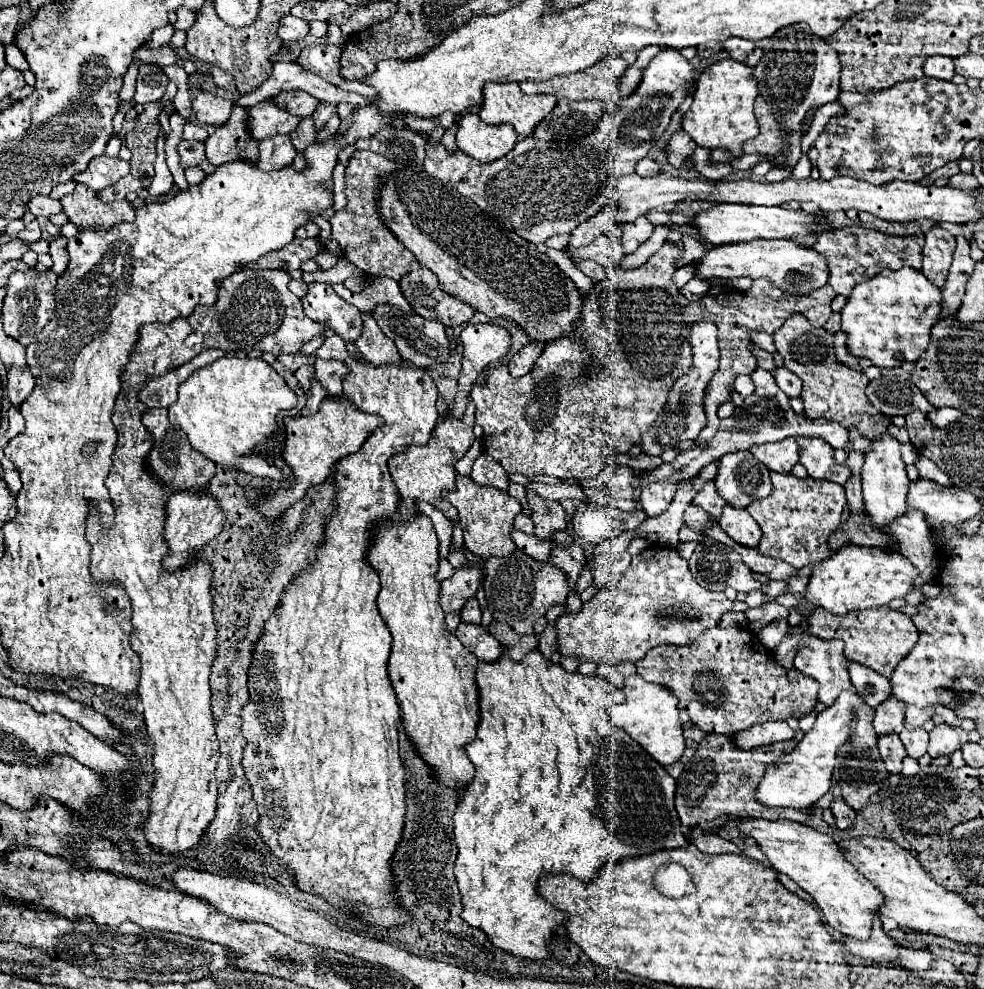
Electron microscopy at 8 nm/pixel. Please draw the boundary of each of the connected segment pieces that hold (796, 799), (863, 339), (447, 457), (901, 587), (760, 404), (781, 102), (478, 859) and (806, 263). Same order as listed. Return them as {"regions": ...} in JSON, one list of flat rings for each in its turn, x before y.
{"regions":[[[841,692,841,696,835,700,831,708,825,708,817,720,811,732,803,736,803,740,789,752,789,756,783,756,779,762,773,762,767,770,763,780,759,782,755,790,755,800,763,806,771,808,795,808,795,810,811,810,823,794,831,788,831,776,835,768,835,752,841,744,847,742,849,724,853,720,853,714,863,706,863,698,853,692]],[[901,268,897,272,883,270,879,276,861,282,851,290,851,296,841,310,841,330,847,334,847,350,857,358,867,358,879,368,901,366,905,360,917,360,929,346,931,326,941,312,941,290,931,284,921,272,913,268]],[[467,404,467,410,465,410,461,420,445,416,445,420,435,426,431,440,425,446,409,446,407,452,389,458,389,472,391,472,393,482,399,488,399,496,401,496,401,504,399,504,401,520,411,522,411,518,415,514,419,514,417,500,421,500,421,502,427,502,427,504,435,506,437,510,441,510,447,516,447,520,451,522,451,526,455,526,459,522,455,508,447,506,447,502,441,498,441,494,446,490,456,488,455,462,465,456,465,452,471,448,471,444,475,440,475,436,473,436,473,426,475,426,473,414,475,414,475,406]],[[847,544,831,558,813,566,803,598,811,608,825,608,843,616,851,610,885,606,893,598,903,598,909,594,915,574,915,566,899,552,883,552,881,548]],[[757,368,753,372,753,382,755,382,755,392,745,398,745,404,741,408,735,408,735,414,731,418,721,420,721,426,717,430,717,434,705,442,695,446,689,452,681,452,673,462,669,464,661,464,655,470,649,470,643,474,645,480,649,482,681,482,687,478,697,476,697,472,707,466,713,460,719,460,723,454,729,452,739,452,739,450,749,450,753,444,765,444,765,442,779,442,783,438,799,438,799,436,817,436,823,438,825,442,829,442,833,448,843,448,847,442,847,430,837,424,837,422,827,422,827,420,811,420,805,416,797,416,791,406,789,406,789,398,779,390,779,386,775,384,775,380,771,378,771,374,763,368]],[[795,26,781,28,775,36,767,38,763,42,763,58,755,66,755,80,759,82,759,94,763,98,767,98,767,104,771,106,771,112,775,114,775,118,779,118,779,126,783,126,781,134,785,136,785,142,787,142,787,150,779,152,777,156,771,158,771,162,775,166,783,166,787,170,797,166,797,164,793,164,791,158,799,158,801,160,801,156,803,156,801,138,805,136,803,124,807,122,807,114,811,110,821,108,827,102,835,102,837,100,837,96,841,92,841,88,839,88,839,72,841,72,841,64,839,64,839,56,835,54,835,50,831,46,827,46,827,42,823,42,823,38,815,38,813,34,797,32]],[[503,650,503,656,495,664,479,662,477,666,477,686,481,694,481,720,477,728,477,738,467,744,467,756,475,766,473,782,463,790,459,796,457,812,453,816,455,822,455,844,459,848,457,860,455,860,455,878,461,892,461,904,463,912,461,918,479,930,483,930,495,948,501,948,513,956,521,956,527,960,547,960,551,956,551,950,547,948,549,942,555,936,557,926,563,926,569,920,569,914,563,910,547,906,543,898,537,894,537,882,541,874,573,874,579,880,593,880,603,864,617,864,625,858,637,858,655,854,659,850,671,850,671,848,683,848,687,846,687,838,683,836,679,816,673,806,673,794,675,794,675,780,665,772,663,766,659,766,647,752,643,752,641,746,637,746,627,732,613,726,609,722,609,714,605,708,605,688,609,686,607,680,597,676,581,676,577,672,565,672,561,666,553,666,547,658,541,656,541,652,529,652,523,662,513,662,509,654]],[[755,240,755,242,737,242,727,246,715,246,703,254,701,260,693,262,695,276,699,280,711,278,769,278,781,290,789,292,809,292,821,288,829,280,829,270,825,258,813,248,803,248,791,240]]]}

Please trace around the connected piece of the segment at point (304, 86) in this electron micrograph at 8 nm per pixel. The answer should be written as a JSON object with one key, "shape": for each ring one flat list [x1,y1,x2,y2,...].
{"shape":[[275,62,271,72,271,85,261,85,257,92,240,97,236,103,243,107,253,107,273,97,273,94,287,92,287,90,303,90,313,94,317,100,335,106,339,102,347,102,351,106,367,106,367,102,371,102,369,98,363,98,359,94,351,94,351,92,343,92,341,88,335,88,327,80,301,68,297,62]]}

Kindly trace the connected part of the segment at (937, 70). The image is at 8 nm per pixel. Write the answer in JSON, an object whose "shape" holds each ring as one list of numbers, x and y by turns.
{"shape":[[931,56,925,62,925,74,939,80,951,80,955,76,955,62,947,56]]}

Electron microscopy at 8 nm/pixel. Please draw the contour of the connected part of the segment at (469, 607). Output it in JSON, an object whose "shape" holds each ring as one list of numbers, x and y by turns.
{"shape":[[477,598,467,600,467,604,461,610,461,622,467,622,467,624,479,624,481,622,481,612,479,612]]}

